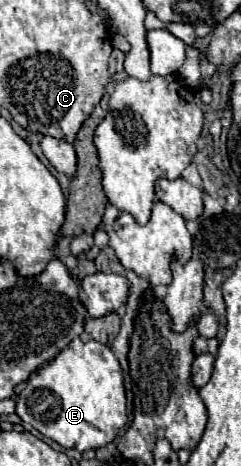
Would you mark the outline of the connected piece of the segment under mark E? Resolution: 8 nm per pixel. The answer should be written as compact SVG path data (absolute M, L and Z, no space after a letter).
M88 341L80 351L66 347L52 361L28 377L28 383L16 399L16 413L44 437L50 437L64 449L98 449L114 441L126 425L126 393L122 369L108 345Z

